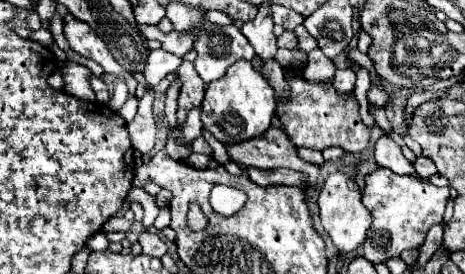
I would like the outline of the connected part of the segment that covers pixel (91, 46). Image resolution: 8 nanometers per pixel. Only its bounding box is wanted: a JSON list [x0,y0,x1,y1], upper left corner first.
[64,16,138,96]

